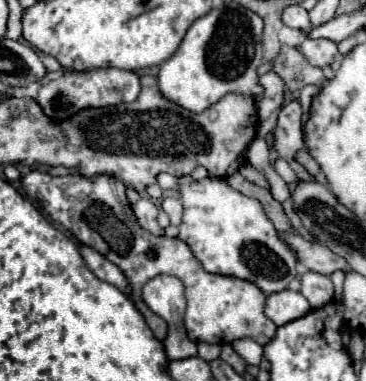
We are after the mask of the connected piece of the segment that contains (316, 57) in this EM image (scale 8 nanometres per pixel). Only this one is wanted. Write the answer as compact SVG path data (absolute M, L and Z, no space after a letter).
M305 35L303 43L297 47L311 65L315 67L323 67L323 65L331 65L337 57L337 45L333 41L327 39L311 39Z

